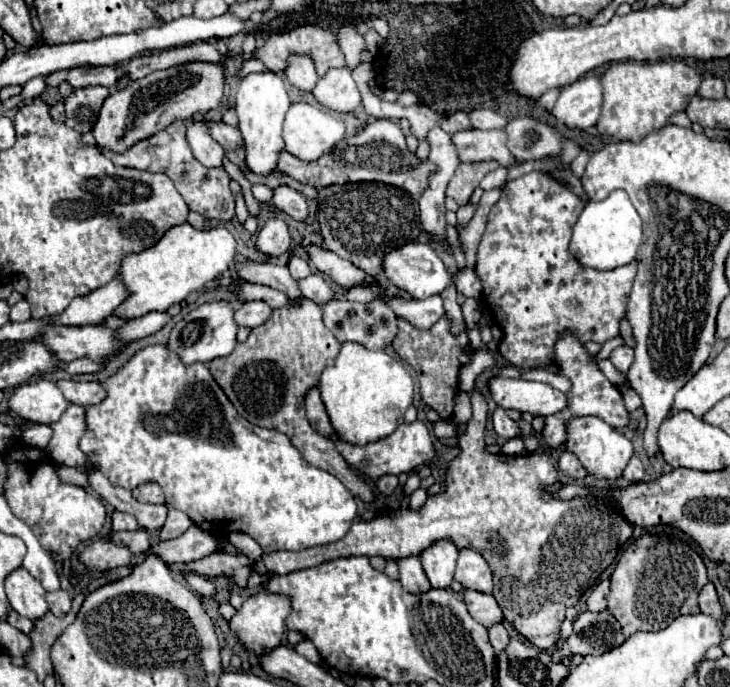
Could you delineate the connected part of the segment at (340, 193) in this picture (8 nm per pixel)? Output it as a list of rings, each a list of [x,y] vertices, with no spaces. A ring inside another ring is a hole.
[[[386,183],[328,185],[318,193],[318,223],[324,237],[324,249],[352,261],[366,273],[376,275],[382,271],[386,253],[418,239],[420,209],[406,191]]]

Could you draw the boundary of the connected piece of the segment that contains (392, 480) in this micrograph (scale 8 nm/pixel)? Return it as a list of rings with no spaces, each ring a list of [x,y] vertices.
[[[382,475],[378,481],[376,481],[376,487],[382,495],[390,495],[396,487],[398,487],[398,477],[396,475]]]

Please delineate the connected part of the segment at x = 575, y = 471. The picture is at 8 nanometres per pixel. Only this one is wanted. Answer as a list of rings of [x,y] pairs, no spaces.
[[[564,451],[564,453],[560,455],[558,467],[560,467],[562,475],[566,475],[566,477],[570,477],[570,479],[576,479],[576,481],[582,481],[582,479],[588,475],[586,469],[582,467],[582,463],[578,461],[578,457],[576,457],[574,453],[570,453],[570,451]]]

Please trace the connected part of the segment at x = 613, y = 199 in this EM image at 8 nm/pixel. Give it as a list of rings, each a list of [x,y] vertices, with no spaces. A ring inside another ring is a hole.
[[[624,191],[610,193],[604,201],[588,201],[580,213],[570,239],[570,253],[584,267],[598,271],[610,271],[628,265],[636,259],[636,251],[642,243],[642,219],[634,209],[630,197]]]

